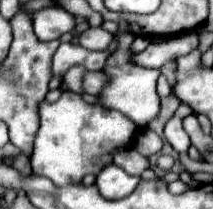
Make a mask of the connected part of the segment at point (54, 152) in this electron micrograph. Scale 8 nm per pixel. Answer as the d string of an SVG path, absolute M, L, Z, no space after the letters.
M63 91L57 103L43 101L39 115L41 127L35 137L31 167L33 173L51 179L59 187L79 183L87 173L97 175L97 171L113 161L117 151L133 147L137 135L137 125L123 113L109 111L99 105L87 105L77 93L71 91Z

